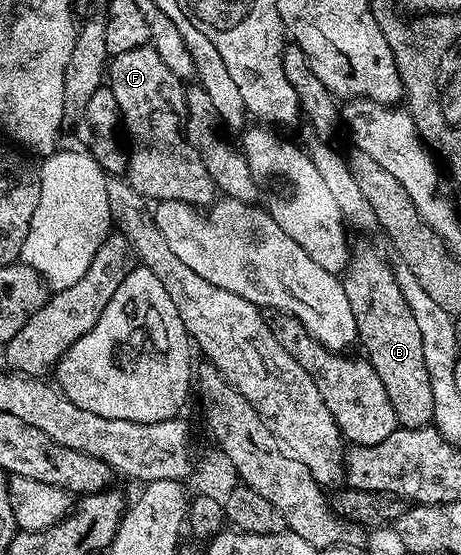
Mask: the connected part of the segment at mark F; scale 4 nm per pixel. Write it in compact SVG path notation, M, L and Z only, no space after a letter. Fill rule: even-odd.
M150 44L140 46L139 48L131 48L131 52L123 52L122 54L116 55L107 66L107 85L115 96L115 101L119 104L123 130L127 135L127 165L123 175L125 181L129 182L131 188L135 188L135 192L139 192L142 198L146 200L156 200L157 202L162 202L163 200L179 200L180 202L192 202L198 208L208 207L214 201L215 187L211 176L207 172L207 168L203 168L201 155L197 153L195 147L185 138L185 89L181 79L174 76L171 68L167 68L167 64L163 64L163 60L159 57L159 52L155 52L155 48Z

